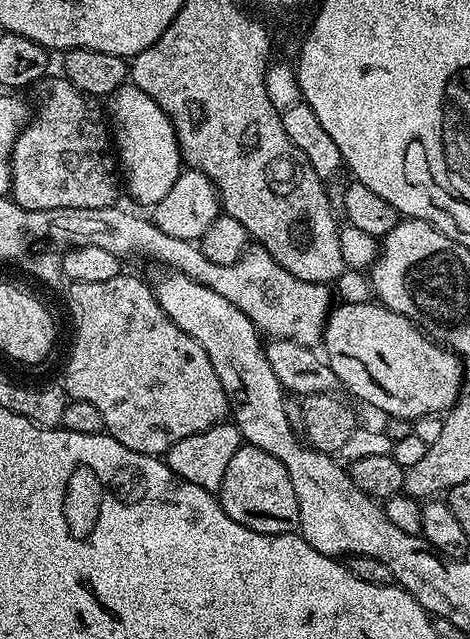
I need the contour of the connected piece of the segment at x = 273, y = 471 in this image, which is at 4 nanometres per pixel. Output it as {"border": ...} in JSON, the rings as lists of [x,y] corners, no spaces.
{"border":[[[244,443],[237,454],[233,454],[225,470],[225,478],[221,478],[217,499],[233,522],[241,522],[241,526],[249,530],[280,536],[286,532],[294,533],[299,527],[297,494],[293,494],[289,470],[285,470],[285,466],[281,466],[273,454],[265,454],[265,450],[252,444]]]}

